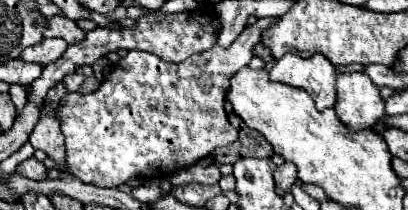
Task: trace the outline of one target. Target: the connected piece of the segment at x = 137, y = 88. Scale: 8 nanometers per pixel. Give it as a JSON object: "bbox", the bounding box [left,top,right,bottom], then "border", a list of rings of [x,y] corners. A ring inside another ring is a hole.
{"bbox":[56,19,274,187],"border":[[[258,19],[254,25],[248,25],[228,49],[216,45],[192,55],[184,63],[164,63],[154,53],[130,49],[124,57],[120,57],[108,79],[94,93],[66,93],[60,107],[56,107],[56,117],[66,139],[70,171],[84,183],[92,183],[96,187],[118,187],[134,177],[164,179],[178,169],[194,165],[216,147],[234,143],[238,139],[238,131],[230,125],[224,111],[226,87],[230,86],[230,75],[250,63],[254,45],[260,43],[262,29],[272,25],[272,21],[274,19]]]}

